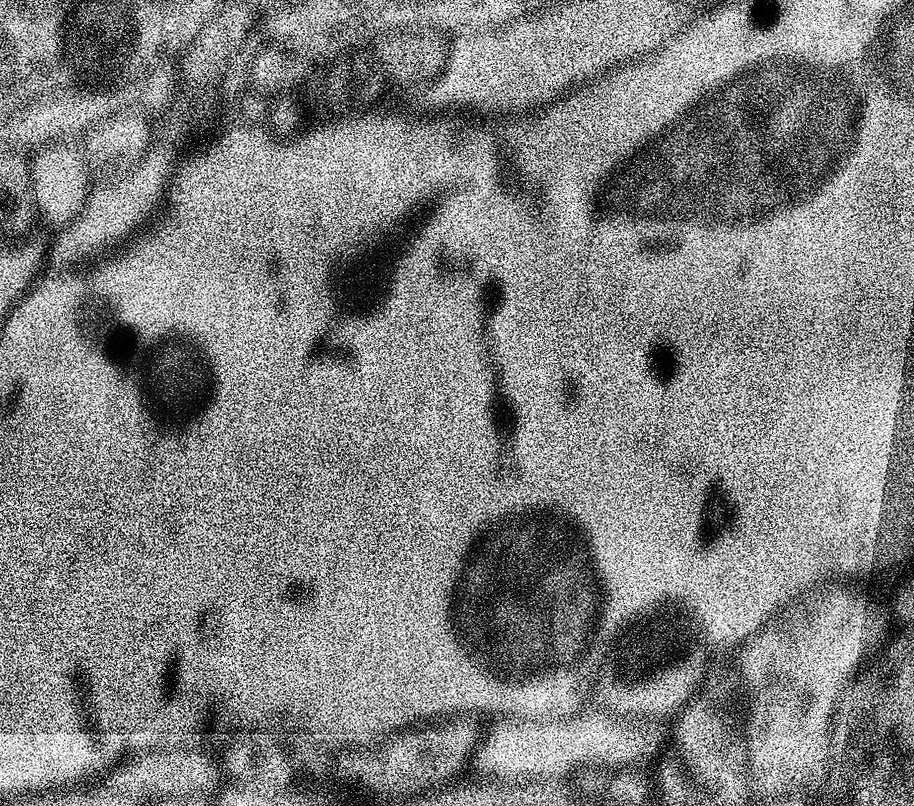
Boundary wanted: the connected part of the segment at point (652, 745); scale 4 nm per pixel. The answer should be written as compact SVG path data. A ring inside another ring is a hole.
M608 714L584 715L565 716L562 720L497 719L497 724L481 735L470 757L471 767L476 767L481 777L493 780L556 782L577 768L599 766L619 770L625 766L640 766L660 748L660 736L652 729L655 727L631 728L628 725L631 723Z

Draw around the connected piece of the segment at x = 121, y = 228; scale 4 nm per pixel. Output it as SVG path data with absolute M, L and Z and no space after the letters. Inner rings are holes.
M150 150L137 164L130 166L126 174L97 183L97 188L95 185L89 191L82 210L78 210L75 218L57 231L60 233L53 238L52 244L50 240L51 259L53 256L60 266L84 266L95 261L105 250L115 249L121 242L127 241L144 226L139 224L146 223L148 219L151 221L165 203L173 171L174 160L164 152Z

